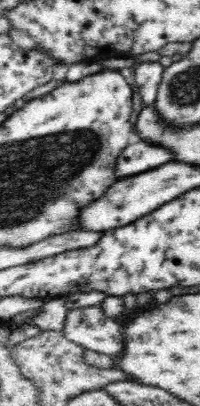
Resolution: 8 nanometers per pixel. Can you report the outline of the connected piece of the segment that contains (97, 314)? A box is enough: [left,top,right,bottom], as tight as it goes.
[61,305,123,356]

